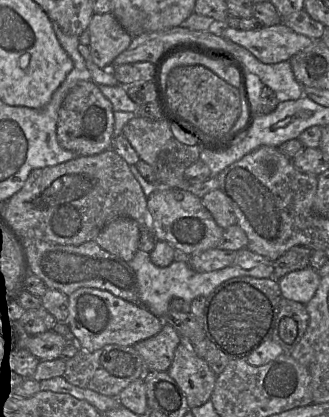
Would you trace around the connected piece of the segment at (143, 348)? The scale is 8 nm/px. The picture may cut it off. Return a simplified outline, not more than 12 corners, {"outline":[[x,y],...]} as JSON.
{"outline":[[163,323],[134,348],[146,370],[167,372],[181,342]]}

